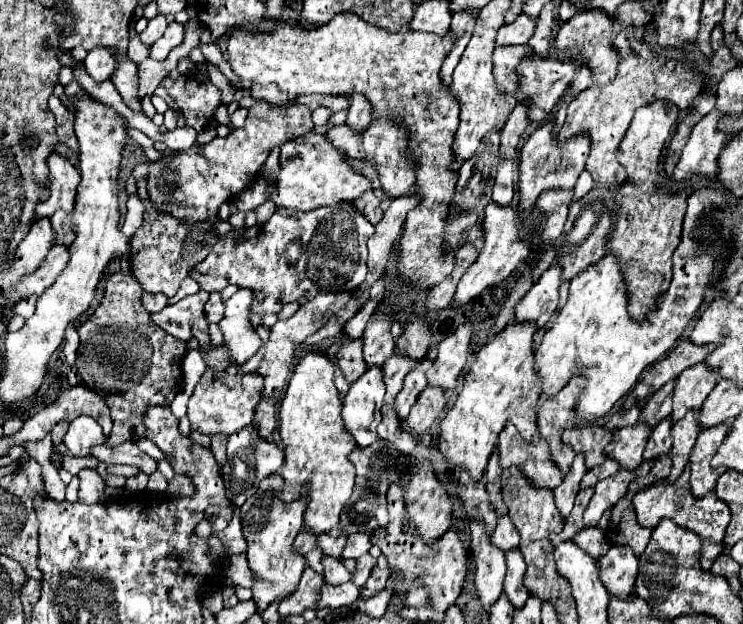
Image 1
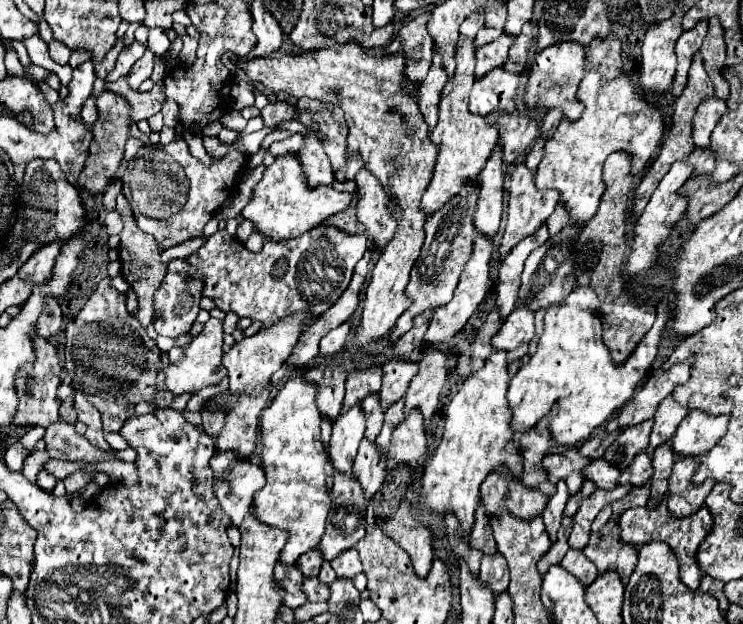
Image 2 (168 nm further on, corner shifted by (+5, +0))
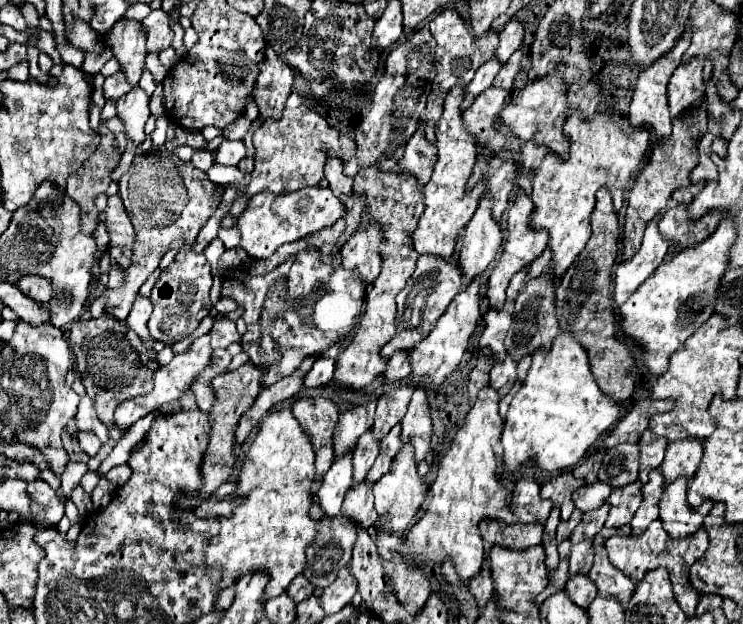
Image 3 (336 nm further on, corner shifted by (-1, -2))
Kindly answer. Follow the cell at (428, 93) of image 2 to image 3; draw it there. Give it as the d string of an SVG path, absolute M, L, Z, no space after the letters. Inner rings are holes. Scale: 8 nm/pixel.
M418 119L418 127L408 139L404 157L400 159L400 171L408 171L410 175L416 175L416 179L420 179L420 185L428 183L432 175L432 167L436 163L436 143L430 143L426 139L424 129L426 129L426 121Z

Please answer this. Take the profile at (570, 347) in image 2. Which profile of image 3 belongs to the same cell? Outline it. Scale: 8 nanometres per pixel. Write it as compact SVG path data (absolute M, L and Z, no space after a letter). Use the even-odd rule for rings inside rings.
M562 331L552 347L534 353L528 377L510 403L502 431L504 465L508 471L516 471L534 457L536 465L546 471L572 469L584 459L590 445L620 419L620 411L622 403L616 403L596 383L588 351L572 331Z

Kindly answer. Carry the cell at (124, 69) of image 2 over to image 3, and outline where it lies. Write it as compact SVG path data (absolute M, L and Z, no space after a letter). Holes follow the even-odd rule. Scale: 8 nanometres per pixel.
M118 71L110 77L106 77L106 81L104 81L104 97L106 99L120 99L120 95L128 93L130 89L132 89L132 85L126 79L124 71Z

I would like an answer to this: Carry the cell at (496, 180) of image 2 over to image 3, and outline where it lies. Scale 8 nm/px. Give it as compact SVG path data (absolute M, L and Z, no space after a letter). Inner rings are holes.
M480 199L478 209L464 229L460 267L466 281L482 275L502 245L502 223L492 215L492 199Z

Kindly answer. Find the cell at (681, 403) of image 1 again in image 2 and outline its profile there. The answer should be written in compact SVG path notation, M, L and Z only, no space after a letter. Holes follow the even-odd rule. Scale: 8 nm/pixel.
M672 395L666 397L654 415L654 425L652 425L652 433L650 433L650 443L648 443L648 455L652 455L652 449L656 449L658 445L666 443L672 439L674 429L680 425L680 421L688 415L688 409L678 405Z

